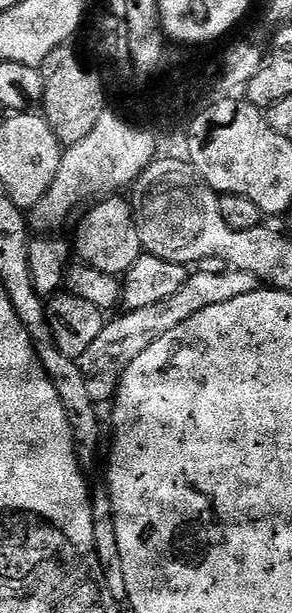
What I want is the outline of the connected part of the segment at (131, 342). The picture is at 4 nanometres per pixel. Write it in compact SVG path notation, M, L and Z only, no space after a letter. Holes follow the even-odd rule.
M229 270L222 274L206 274L205 272L193 271L182 282L178 294L170 294L170 298L162 298L162 302L154 302L154 306L146 306L143 310L121 311L117 320L109 319L104 325L102 334L94 338L90 350L78 357L78 363L82 370L82 378L86 378L86 387L90 398L97 406L104 406L115 397L120 380L124 371L146 350L146 346L154 346L162 334L174 330L186 318L194 318L206 306L222 306L222 302L231 302L234 298L242 298L242 294L250 294L261 287L261 280L254 274ZM108 400L108 401L107 401Z

